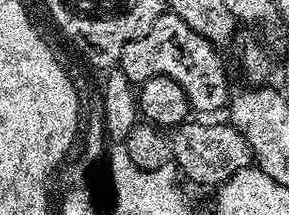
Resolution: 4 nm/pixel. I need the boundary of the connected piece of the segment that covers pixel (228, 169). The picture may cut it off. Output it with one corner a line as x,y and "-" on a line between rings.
187,120
173,127
170,134
170,146
174,150
173,165
177,166
183,179
191,178
198,186
223,186
236,172
251,165
252,155
248,140
236,127
214,120

